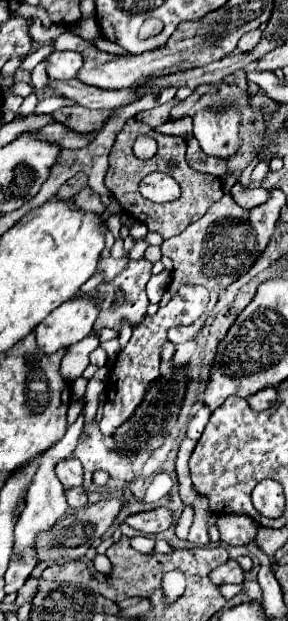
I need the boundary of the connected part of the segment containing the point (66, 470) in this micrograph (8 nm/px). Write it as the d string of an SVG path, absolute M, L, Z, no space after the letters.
M76 458L62 460L60 466L56 466L56 474L58 474L64 490L70 490L74 486L82 486L82 466Z

